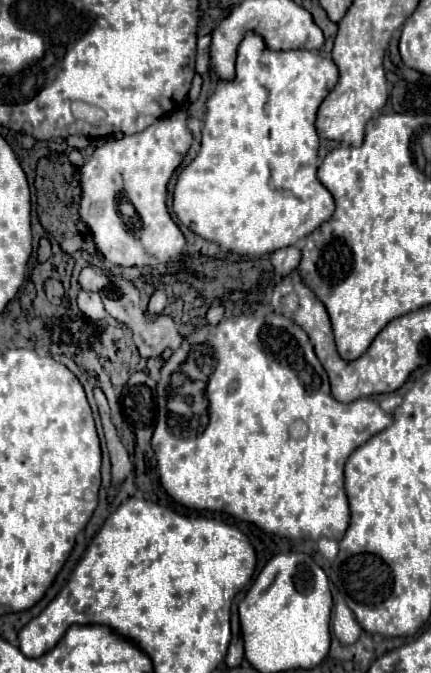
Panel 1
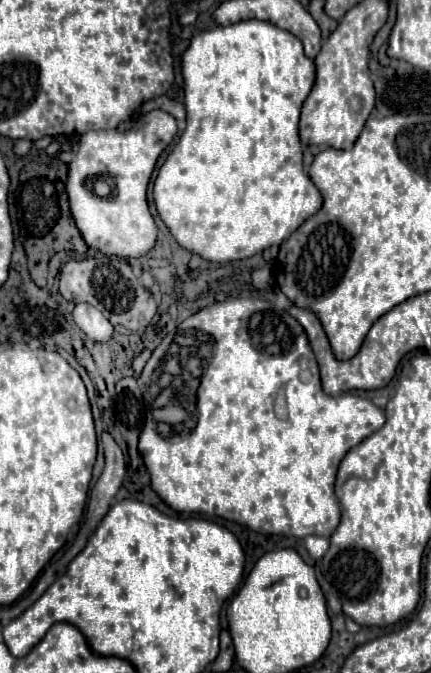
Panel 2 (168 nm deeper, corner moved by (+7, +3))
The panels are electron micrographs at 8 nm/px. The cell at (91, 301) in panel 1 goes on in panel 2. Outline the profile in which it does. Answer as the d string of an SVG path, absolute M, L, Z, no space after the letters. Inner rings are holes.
M87 302L75 306L73 318L77 326L95 342L107 342L113 334L113 324L95 306L89 306Z

